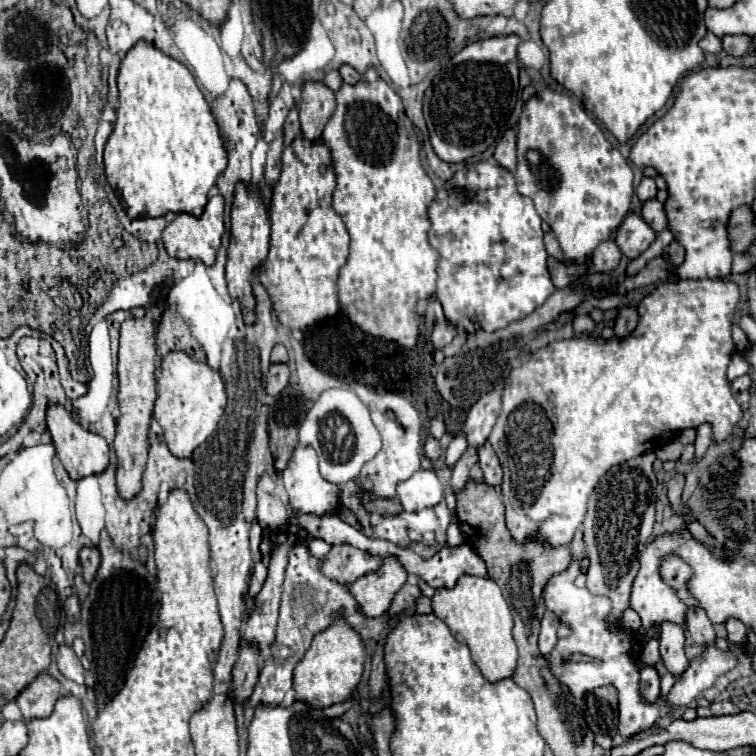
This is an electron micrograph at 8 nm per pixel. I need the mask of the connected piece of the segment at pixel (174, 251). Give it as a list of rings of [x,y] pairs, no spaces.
[[[213,196],[213,198],[209,198],[201,218],[195,218],[191,214],[177,214],[163,230],[163,244],[165,244],[167,254],[173,258],[179,258],[179,260],[187,260],[187,258],[201,260],[205,266],[215,264],[215,256],[221,246],[221,236],[225,232],[223,208],[225,208],[223,196]]]

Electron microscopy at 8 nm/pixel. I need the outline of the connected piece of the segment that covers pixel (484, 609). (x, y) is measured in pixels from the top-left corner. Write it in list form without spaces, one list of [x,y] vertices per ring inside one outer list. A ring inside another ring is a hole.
[[[461,576],[455,588],[435,590],[433,614],[451,628],[451,634],[461,644],[469,646],[475,664],[489,682],[499,682],[513,676],[517,668],[517,644],[511,634],[513,616],[501,594],[501,588],[491,578]]]

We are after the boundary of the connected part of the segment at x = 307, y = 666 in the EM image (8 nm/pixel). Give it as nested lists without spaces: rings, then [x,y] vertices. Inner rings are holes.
[[[337,614],[335,622],[313,638],[303,660],[295,666],[293,672],[293,688],[297,692],[295,700],[301,700],[311,708],[327,708],[349,700],[363,676],[363,660],[365,646],[361,644],[361,638],[341,618],[341,614]]]

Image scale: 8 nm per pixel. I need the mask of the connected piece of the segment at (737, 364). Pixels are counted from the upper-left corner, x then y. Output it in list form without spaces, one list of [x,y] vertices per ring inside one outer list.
[[[740,354],[732,356],[731,362],[727,369],[727,379],[731,379],[731,382],[737,376],[743,376],[746,374],[746,362]]]

